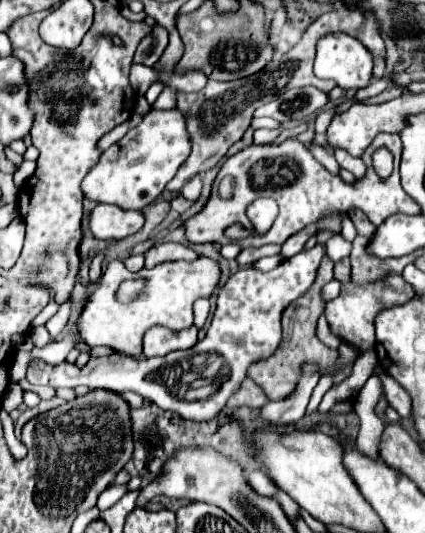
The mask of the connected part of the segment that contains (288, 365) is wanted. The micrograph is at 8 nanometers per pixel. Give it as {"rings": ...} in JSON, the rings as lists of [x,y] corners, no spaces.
{"rings":[[[325,255],[323,261],[321,261],[321,265],[319,265],[319,271],[317,271],[317,277],[315,277],[313,285],[309,287],[309,293],[305,293],[297,301],[289,303],[287,309],[283,311],[283,317],[281,317],[281,323],[283,323],[283,339],[281,339],[277,351],[271,357],[253,363],[247,369],[247,375],[251,375],[251,379],[263,389],[263,393],[267,395],[269,401],[277,401],[281,397],[289,397],[289,393],[293,391],[293,385],[297,385],[297,377],[301,375],[299,373],[301,363],[305,363],[305,361],[319,361],[319,365],[321,365],[323,371],[329,365],[335,363],[337,351],[335,349],[329,349],[327,345],[323,345],[317,339],[317,335],[315,335],[317,319],[323,313],[323,309],[325,309],[325,303],[321,299],[321,287],[327,281],[331,281],[331,279],[333,279],[333,275],[331,275],[331,259]]]}

